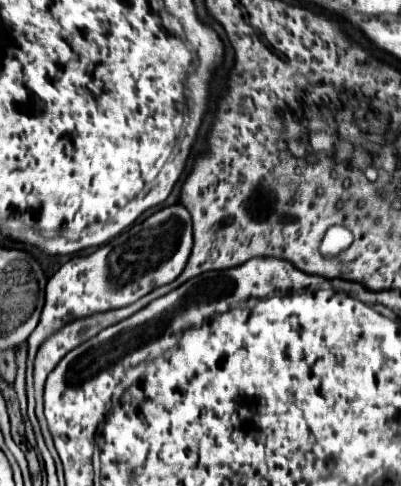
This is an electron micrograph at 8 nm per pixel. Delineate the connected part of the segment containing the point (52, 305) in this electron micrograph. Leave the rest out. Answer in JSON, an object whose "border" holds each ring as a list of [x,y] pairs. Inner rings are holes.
{"border":[[[171,205],[157,211],[143,223],[123,231],[95,253],[87,257],[73,257],[47,283],[41,321],[29,337],[29,355],[37,353],[39,345],[55,331],[55,325],[65,325],[73,319],[99,311],[121,309],[153,289],[175,281],[183,273],[191,249],[193,227],[189,211],[183,205]]]}

